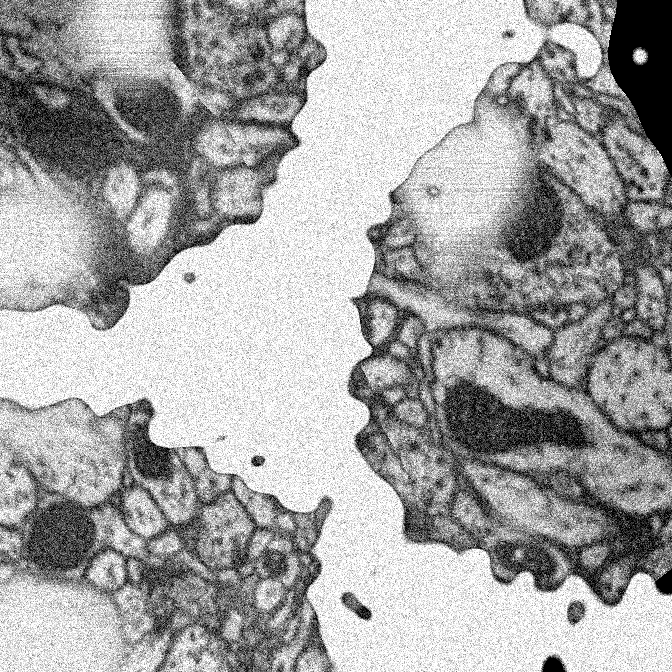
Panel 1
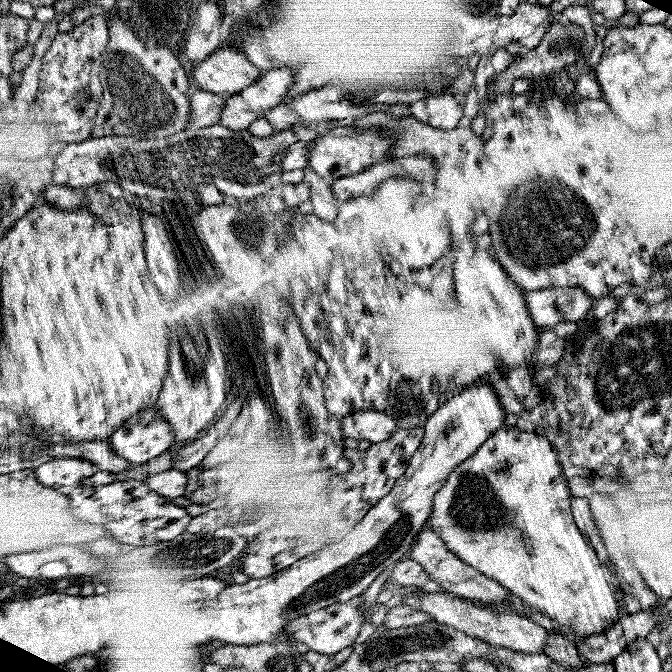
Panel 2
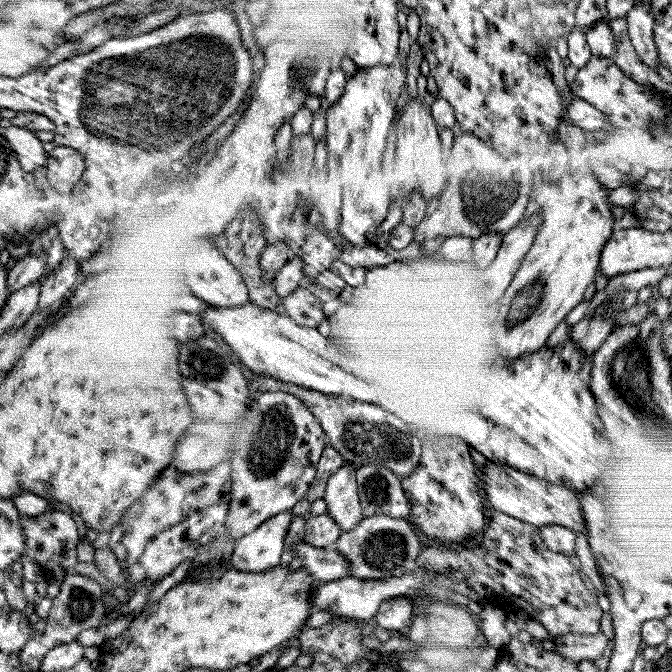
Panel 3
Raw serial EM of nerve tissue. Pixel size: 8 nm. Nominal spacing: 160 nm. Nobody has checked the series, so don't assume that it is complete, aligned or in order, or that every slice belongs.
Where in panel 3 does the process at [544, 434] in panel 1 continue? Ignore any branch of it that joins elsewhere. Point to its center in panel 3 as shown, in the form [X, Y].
[540, 417]

